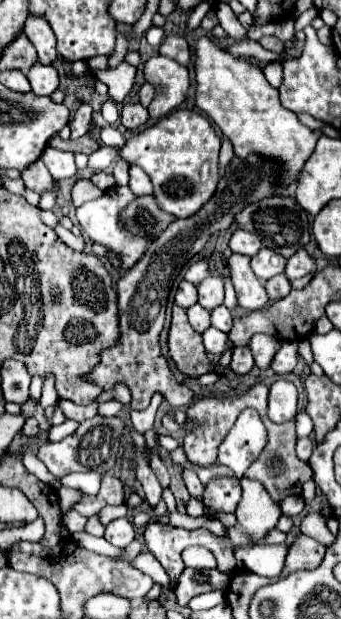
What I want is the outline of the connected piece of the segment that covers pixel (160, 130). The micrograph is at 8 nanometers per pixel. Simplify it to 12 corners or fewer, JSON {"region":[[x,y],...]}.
{"region":[[176,109],[120,149],[100,147],[88,169],[118,155],[138,165],[178,219],[216,191],[220,139],[210,121]]}

